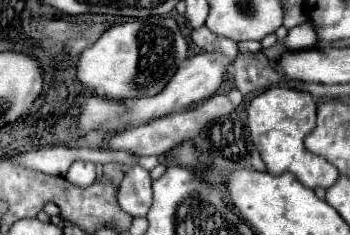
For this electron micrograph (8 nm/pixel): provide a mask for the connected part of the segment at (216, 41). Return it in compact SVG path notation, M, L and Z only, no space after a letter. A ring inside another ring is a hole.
M206 25L200 29L192 29L192 41L198 45L202 51L220 51L226 53L230 59L238 55L238 45L226 37L214 35Z

